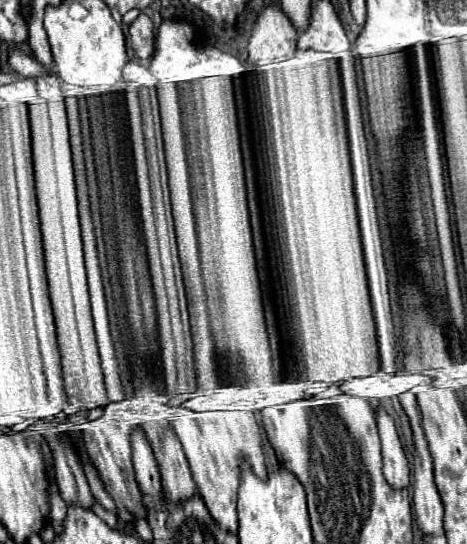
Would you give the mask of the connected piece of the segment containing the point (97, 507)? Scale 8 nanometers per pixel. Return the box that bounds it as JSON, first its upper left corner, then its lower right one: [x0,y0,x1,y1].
[93,502,117,528]

